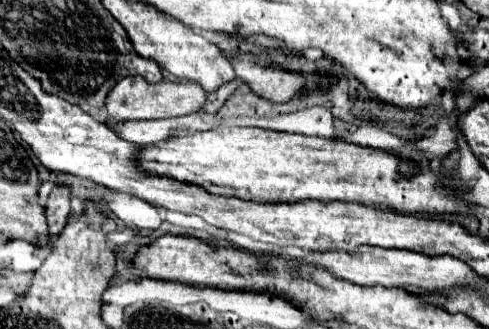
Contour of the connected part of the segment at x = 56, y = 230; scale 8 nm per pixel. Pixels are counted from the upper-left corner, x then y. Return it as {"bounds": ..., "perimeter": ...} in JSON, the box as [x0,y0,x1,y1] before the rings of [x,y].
{"bounds":[45,186,71,238],"perimeter":[[[55,186],[45,208],[47,224],[49,224],[49,238],[59,236],[61,230],[65,228],[69,220],[69,204],[71,204],[69,190],[65,186]]]}

